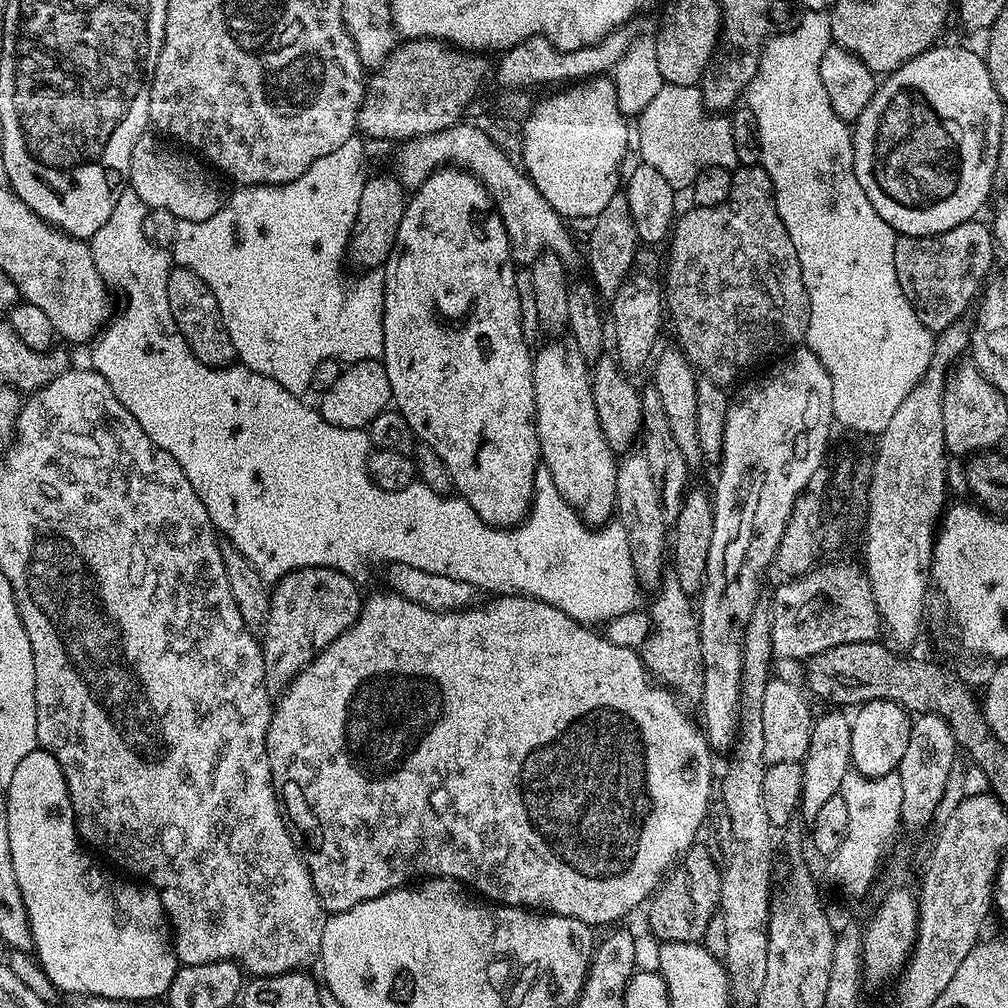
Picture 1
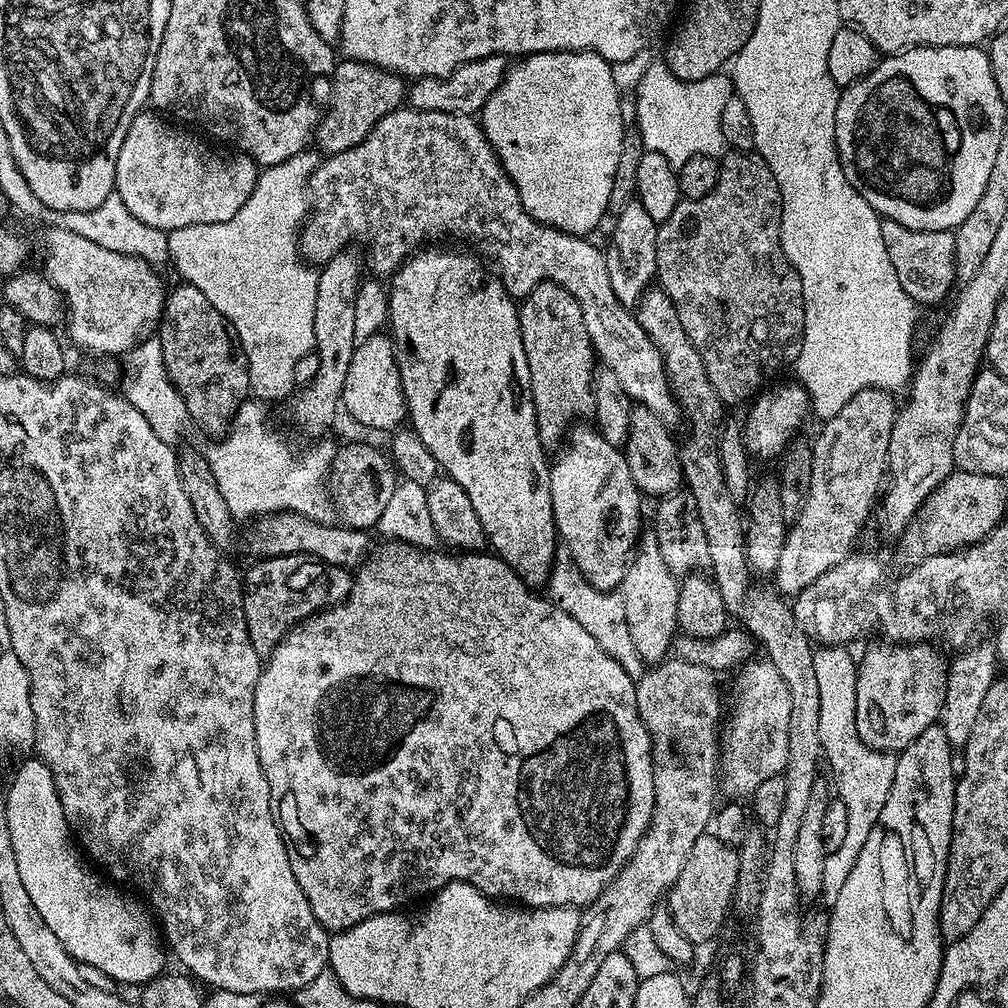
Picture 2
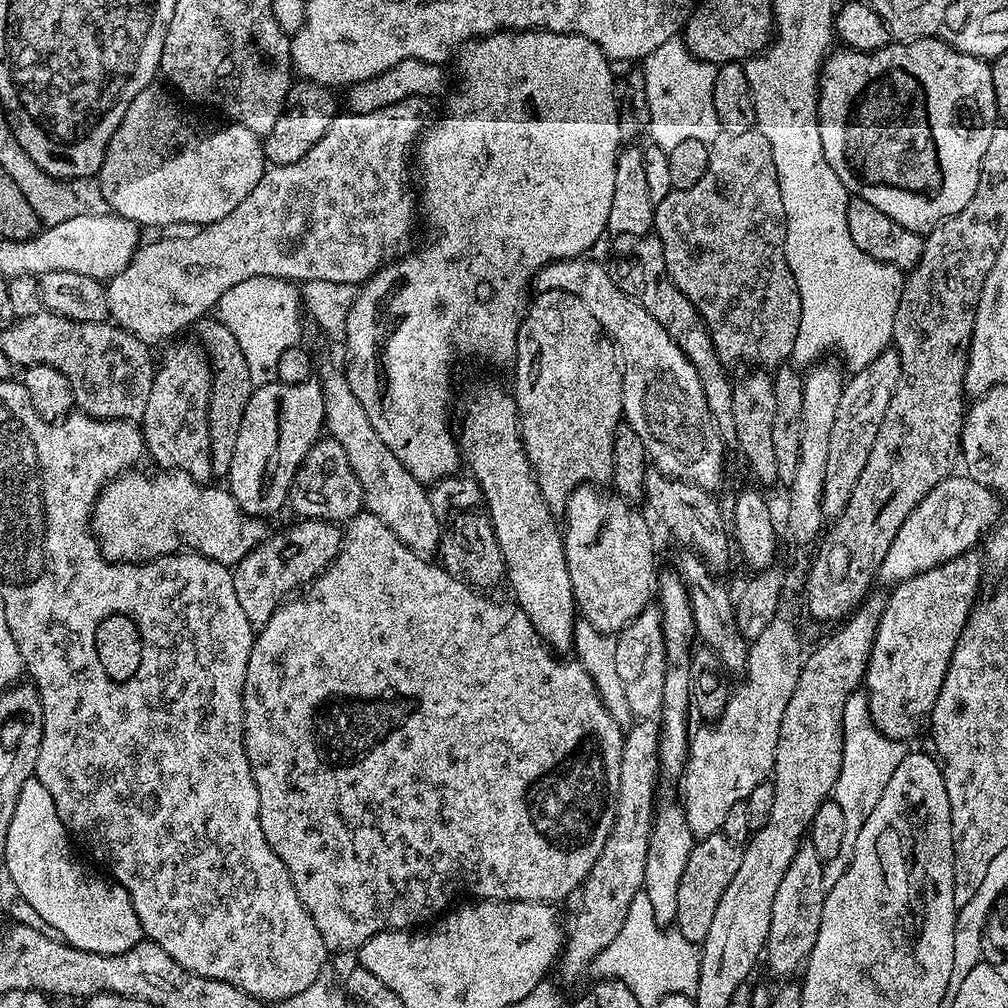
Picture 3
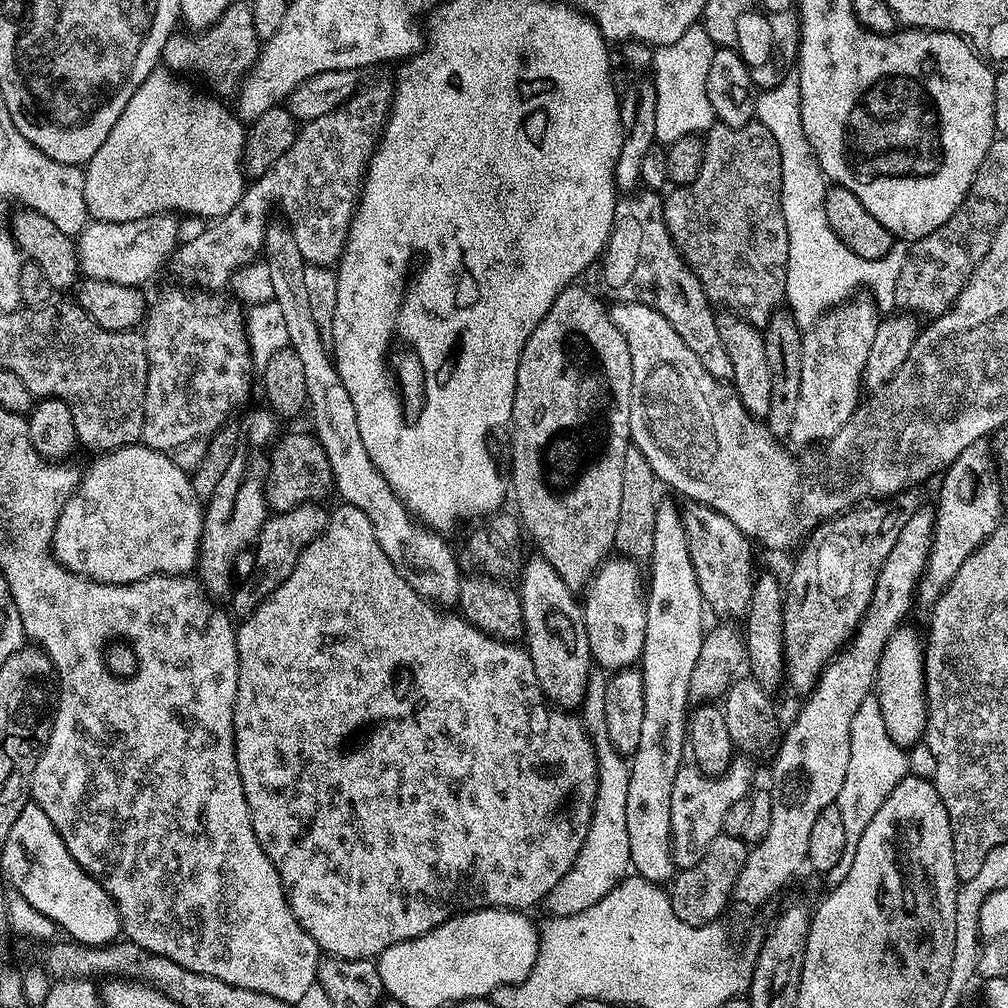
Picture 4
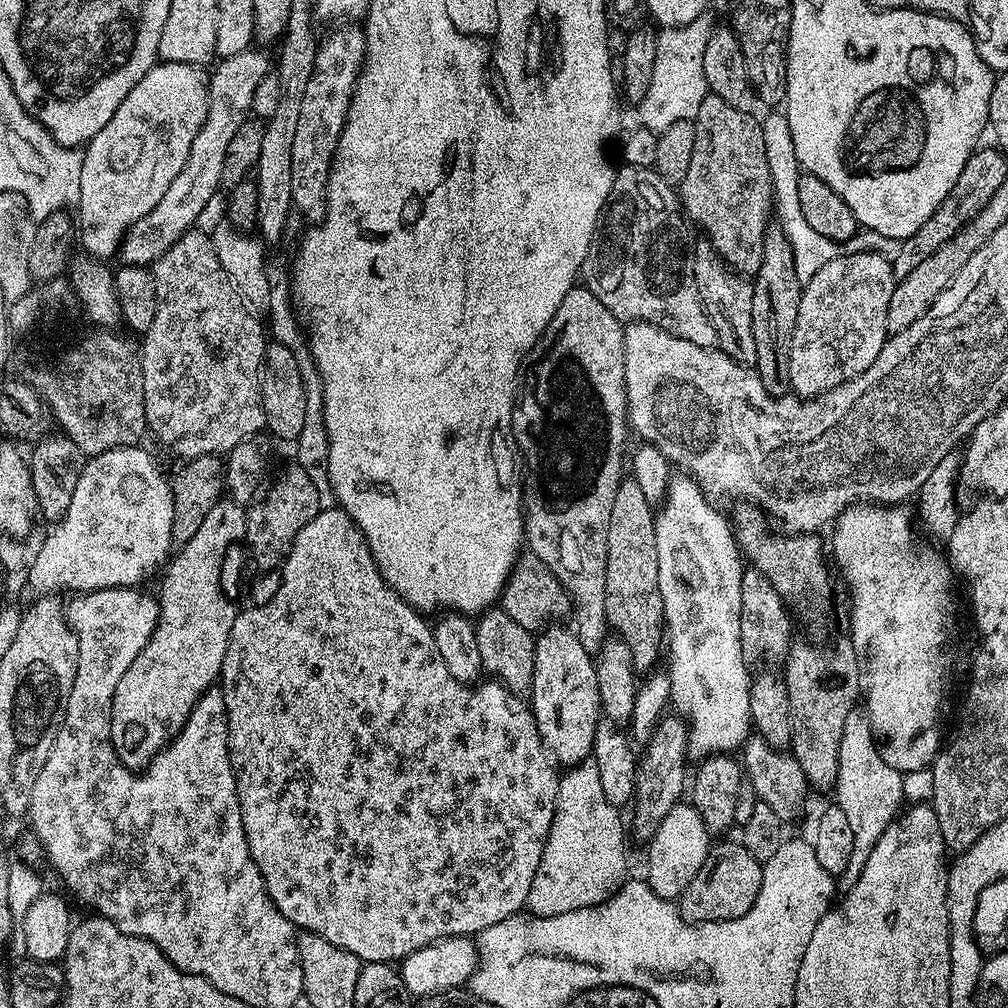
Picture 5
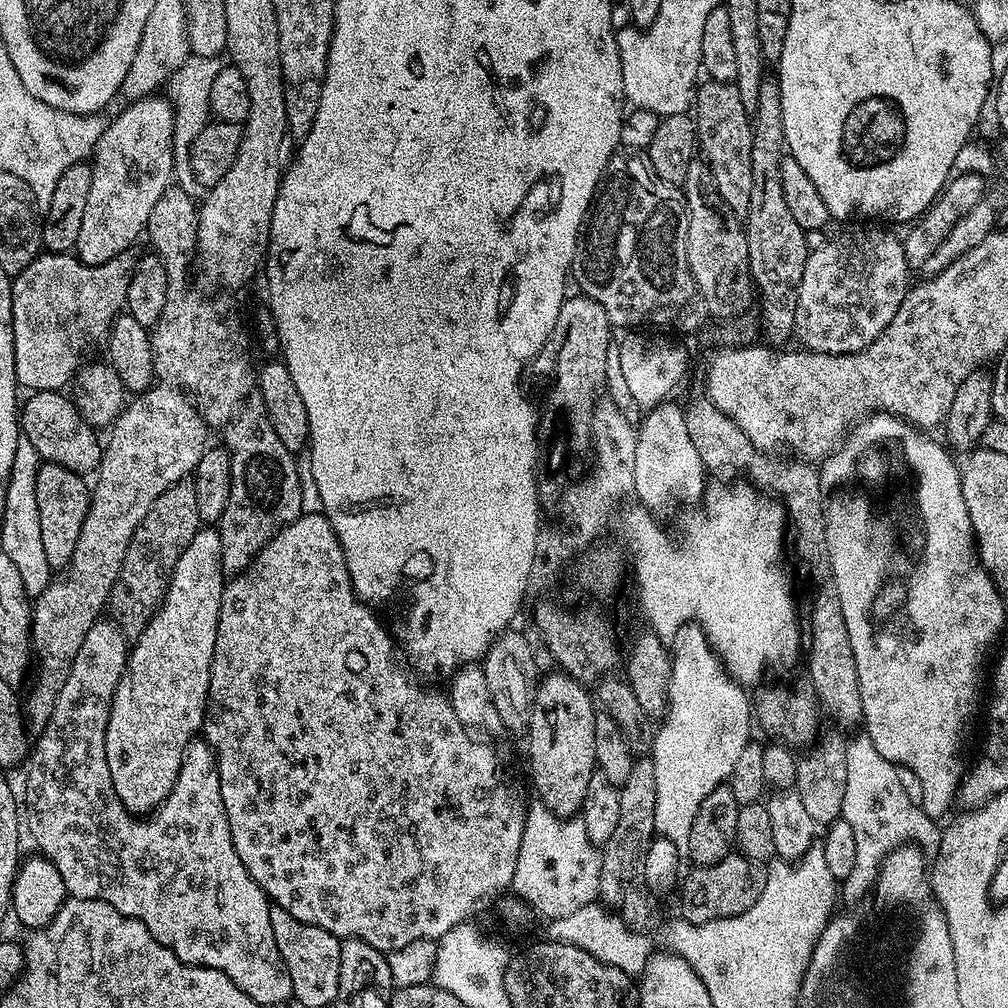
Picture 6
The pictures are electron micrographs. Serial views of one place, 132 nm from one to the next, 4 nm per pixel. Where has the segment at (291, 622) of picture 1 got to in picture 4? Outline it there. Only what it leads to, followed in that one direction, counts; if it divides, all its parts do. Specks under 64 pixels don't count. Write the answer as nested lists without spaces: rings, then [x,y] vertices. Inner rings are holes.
[[[316,502],[303,504],[289,512],[269,515],[260,528],[259,536],[254,541],[256,561],[252,564],[252,573],[245,578],[241,588],[239,585],[231,593],[230,612],[233,617],[247,618],[265,598],[274,594],[274,590],[278,590],[278,586],[282,586],[282,582],[286,582],[286,578],[290,578],[302,550],[306,550],[306,546],[314,542],[326,530],[329,515],[329,509],[327,507],[324,509],[324,506]]]

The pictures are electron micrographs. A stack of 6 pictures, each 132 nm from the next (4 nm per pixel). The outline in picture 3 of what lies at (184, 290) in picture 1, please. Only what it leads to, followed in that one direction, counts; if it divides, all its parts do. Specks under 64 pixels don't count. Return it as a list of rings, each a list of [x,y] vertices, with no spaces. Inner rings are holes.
[[[205,318],[199,321],[200,328],[199,343],[205,352],[208,353],[208,359],[212,362],[212,389],[210,390],[210,406],[208,407],[208,429],[210,430],[210,462],[212,463],[212,475],[216,478],[227,477],[230,470],[230,458],[234,458],[234,445],[238,443],[238,429],[242,426],[242,414],[246,414],[246,402],[250,402],[254,391],[254,373],[246,370],[246,358],[242,358],[242,346],[238,346],[234,334],[230,334],[230,330],[224,324],[213,322],[211,319]]]

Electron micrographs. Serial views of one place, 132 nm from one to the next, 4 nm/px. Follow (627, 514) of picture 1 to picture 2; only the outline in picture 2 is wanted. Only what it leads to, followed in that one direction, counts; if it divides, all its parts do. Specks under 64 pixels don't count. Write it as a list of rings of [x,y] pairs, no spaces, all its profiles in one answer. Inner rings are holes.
[[[652,530],[641,535],[628,561],[624,575],[622,595],[626,606],[626,622],[630,626],[630,638],[634,640],[634,650],[638,650],[645,665],[655,666],[669,655],[673,640],[678,635],[678,578],[670,572],[658,550],[658,542]]]

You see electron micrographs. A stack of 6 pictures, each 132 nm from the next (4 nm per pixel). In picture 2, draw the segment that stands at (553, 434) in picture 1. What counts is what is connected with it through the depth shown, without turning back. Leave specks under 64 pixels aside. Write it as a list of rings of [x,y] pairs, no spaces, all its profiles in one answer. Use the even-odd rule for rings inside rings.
[[[595,427],[575,428],[567,433],[566,447],[559,453],[561,456],[557,460],[553,459],[550,464],[550,498],[554,510],[556,535],[567,552],[572,555],[572,560],[580,573],[590,582],[590,586],[603,592],[610,592],[623,585],[628,561],[631,560],[642,535],[642,527],[640,528],[642,493],[636,489],[634,478],[630,478],[630,466],[621,449],[610,446],[610,442],[606,442],[606,438],[602,438],[602,434]]]

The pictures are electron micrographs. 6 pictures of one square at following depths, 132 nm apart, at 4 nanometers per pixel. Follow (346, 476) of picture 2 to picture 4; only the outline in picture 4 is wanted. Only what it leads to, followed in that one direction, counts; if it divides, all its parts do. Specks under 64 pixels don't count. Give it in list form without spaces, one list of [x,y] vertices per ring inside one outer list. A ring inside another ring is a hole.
[[[288,432],[285,436],[283,433],[270,449],[264,500],[273,513],[289,512],[309,502],[324,502],[328,495],[333,495],[334,481],[326,450],[315,435],[305,432]]]

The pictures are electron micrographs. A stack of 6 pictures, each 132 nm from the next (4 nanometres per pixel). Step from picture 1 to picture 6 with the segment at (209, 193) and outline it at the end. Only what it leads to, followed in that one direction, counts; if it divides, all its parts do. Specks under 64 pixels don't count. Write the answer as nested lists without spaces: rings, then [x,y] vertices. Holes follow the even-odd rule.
[[[153,94],[131,101],[124,107],[128,108],[107,121],[90,160],[90,198],[86,198],[86,214],[82,214],[82,230],[78,230],[74,249],[82,263],[102,264],[131,249],[132,243],[147,229],[154,202],[162,198],[174,180],[172,101]]]

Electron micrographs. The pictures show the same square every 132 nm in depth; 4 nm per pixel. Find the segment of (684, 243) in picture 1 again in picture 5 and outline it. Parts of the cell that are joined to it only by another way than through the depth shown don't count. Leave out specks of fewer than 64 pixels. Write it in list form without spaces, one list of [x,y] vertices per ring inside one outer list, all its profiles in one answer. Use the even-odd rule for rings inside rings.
[[[709,94],[702,98],[698,114],[692,121],[694,126],[694,155],[690,157],[690,170],[678,186],[682,211],[705,232],[707,243],[711,244],[725,262],[741,274],[754,274],[762,266],[762,242],[774,212],[770,162],[766,162],[766,146],[760,129],[761,121],[755,120],[743,107],[726,102]]]

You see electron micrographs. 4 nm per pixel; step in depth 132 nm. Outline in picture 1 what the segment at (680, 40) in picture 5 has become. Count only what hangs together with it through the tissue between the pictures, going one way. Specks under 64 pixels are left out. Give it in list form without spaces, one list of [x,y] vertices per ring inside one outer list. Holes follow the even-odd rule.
[[[664,83],[661,86],[658,94],[651,99],[650,104],[646,106],[638,115],[638,121],[640,121],[640,133],[635,133],[634,140],[640,143],[640,157],[639,159],[645,164],[649,164],[658,170],[658,174],[662,174],[662,178],[666,178],[666,182],[670,182],[670,186],[677,190],[688,190],[691,189],[692,183],[696,180],[697,174],[704,168],[710,166],[722,166],[723,168],[732,170],[740,164],[738,153],[734,150],[734,134],[732,133],[732,121],[727,115],[724,114],[710,114],[709,109],[704,107],[704,93],[699,87],[691,88],[690,86],[674,86],[673,84]]]

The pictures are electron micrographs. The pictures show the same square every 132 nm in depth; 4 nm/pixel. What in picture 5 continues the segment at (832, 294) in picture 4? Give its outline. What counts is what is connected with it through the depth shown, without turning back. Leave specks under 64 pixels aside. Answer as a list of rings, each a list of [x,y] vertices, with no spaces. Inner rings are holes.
[[[772,110],[768,117],[763,117],[760,129],[766,146],[766,162],[770,162],[770,178],[772,179],[772,199],[774,212],[780,220],[778,226],[783,229],[786,238],[790,242],[790,250],[794,250],[794,270],[798,272],[801,282],[807,282],[826,266],[838,254],[837,241],[830,238],[822,238],[818,230],[810,227],[802,214],[802,205],[798,202],[798,182],[802,175],[802,169],[798,162],[798,154],[794,154],[794,138],[790,138],[790,122],[787,115],[780,110]]]

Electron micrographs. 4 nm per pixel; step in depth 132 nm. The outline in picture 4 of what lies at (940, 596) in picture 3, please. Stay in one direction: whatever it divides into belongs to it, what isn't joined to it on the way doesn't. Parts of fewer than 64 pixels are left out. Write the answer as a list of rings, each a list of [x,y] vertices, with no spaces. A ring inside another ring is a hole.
[[[987,439],[974,442],[958,454],[958,458],[943,473],[940,484],[940,501],[934,504],[936,529],[932,535],[932,549],[928,555],[928,566],[920,577],[918,596],[935,602],[948,583],[958,574],[962,562],[974,554],[994,534],[996,527],[1005,519],[1004,500],[1000,497],[1002,481],[994,467],[994,452],[988,449]]]

